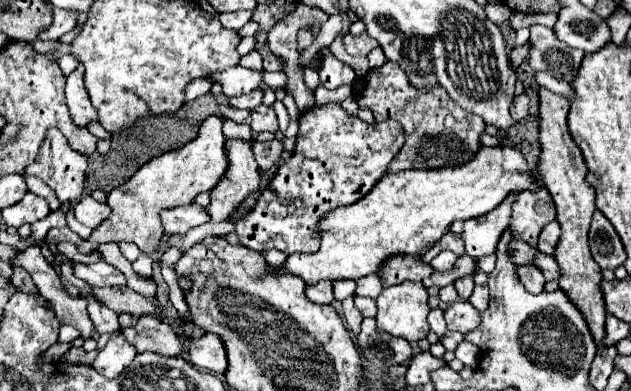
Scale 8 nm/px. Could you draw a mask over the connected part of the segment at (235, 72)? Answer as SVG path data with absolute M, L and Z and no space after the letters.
M234 66L224 72L212 74L212 80L220 82L224 86L226 96L242 96L256 88L262 88L262 84L264 84L262 74L264 74L264 70L250 70L244 66Z

